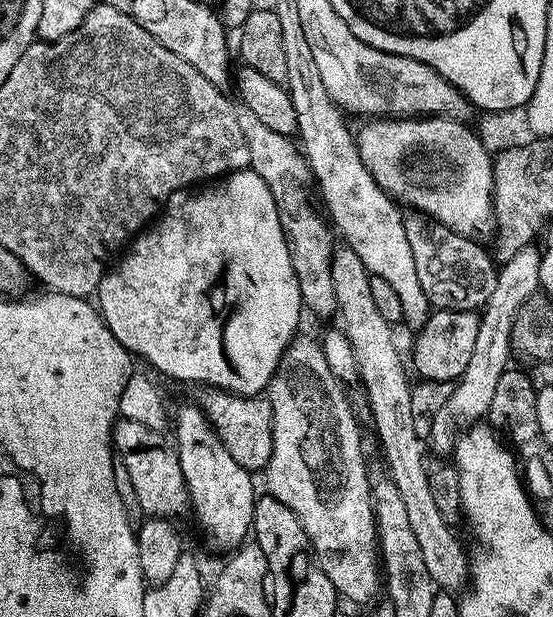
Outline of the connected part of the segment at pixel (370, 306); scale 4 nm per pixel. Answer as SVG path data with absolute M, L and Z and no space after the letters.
M347 244L341 247L341 250L339 247L332 255L334 296L341 322L339 325L350 340L355 359L358 360L358 380L360 384L364 384L364 392L368 396L372 422L376 425L380 446L388 460L390 480L398 488L398 492L402 492L406 513L410 516L414 536L422 547L432 581L444 592L463 591L470 578L470 558L467 553L464 555L464 546L452 531L455 529L444 519L442 512L438 512L438 504L434 501L430 470L424 467L426 442L414 432L413 413L410 412L413 383L408 380L409 371L406 369L405 359L404 362L400 359L400 350L396 347L395 336L392 335L393 323L382 316L372 291L372 278L357 252Z

